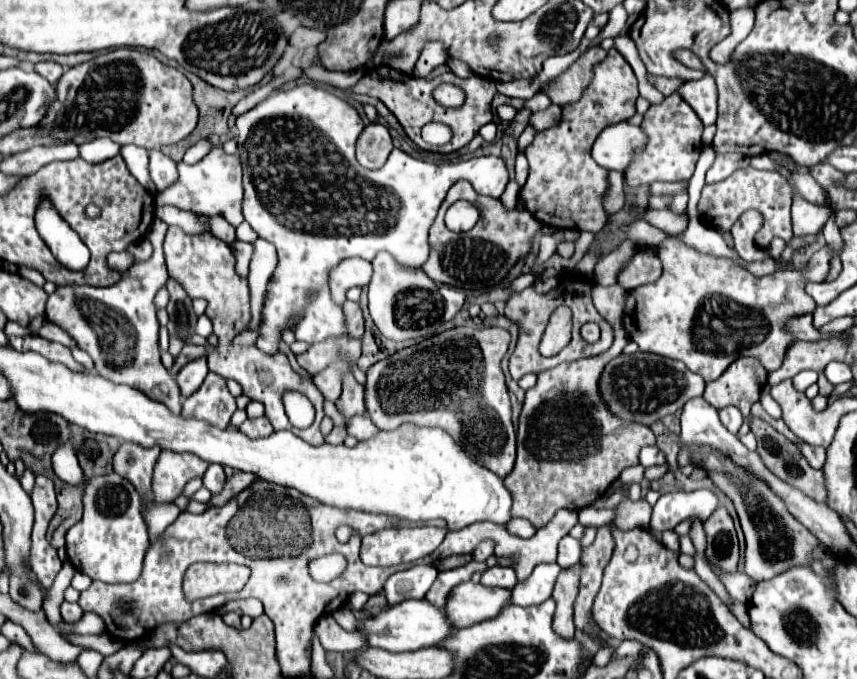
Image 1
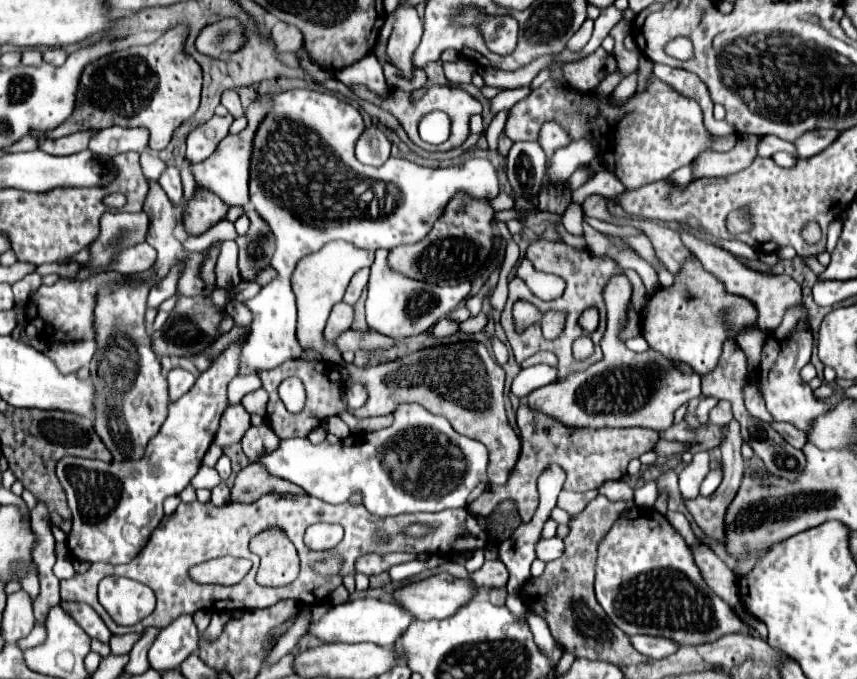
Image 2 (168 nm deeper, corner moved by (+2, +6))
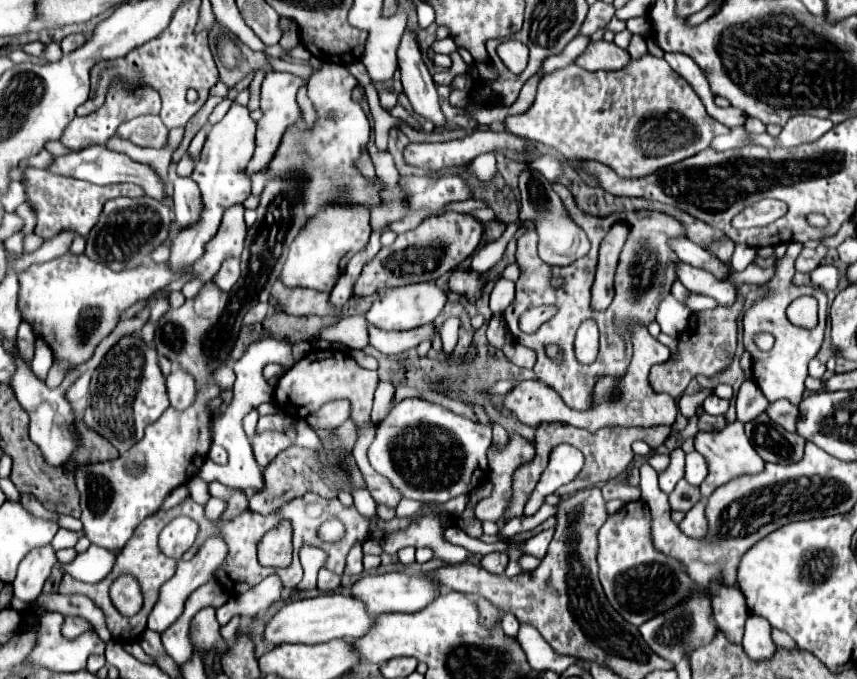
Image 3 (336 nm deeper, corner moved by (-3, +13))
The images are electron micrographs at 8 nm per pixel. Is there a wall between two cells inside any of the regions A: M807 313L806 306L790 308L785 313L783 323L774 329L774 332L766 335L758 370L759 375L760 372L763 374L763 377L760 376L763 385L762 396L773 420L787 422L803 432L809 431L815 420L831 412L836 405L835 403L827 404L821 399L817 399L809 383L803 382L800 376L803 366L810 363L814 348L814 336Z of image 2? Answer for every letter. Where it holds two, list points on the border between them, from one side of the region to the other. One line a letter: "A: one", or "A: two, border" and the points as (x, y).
A: one

